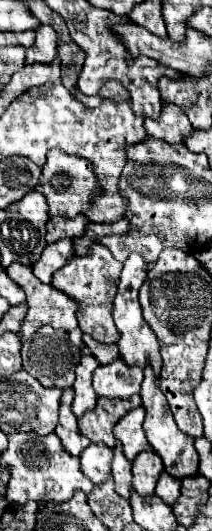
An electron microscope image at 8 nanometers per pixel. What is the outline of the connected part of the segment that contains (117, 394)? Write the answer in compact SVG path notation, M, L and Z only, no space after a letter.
M115 360L113 364L99 366L93 374L93 390L99 398L131 398L139 394L143 382L141 368L129 368L123 360Z

